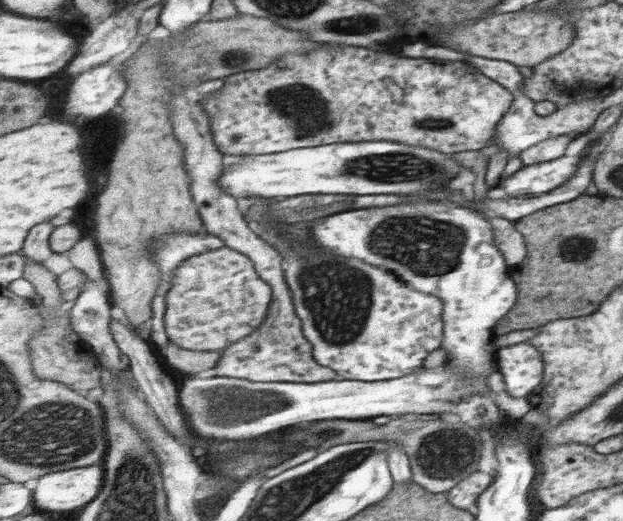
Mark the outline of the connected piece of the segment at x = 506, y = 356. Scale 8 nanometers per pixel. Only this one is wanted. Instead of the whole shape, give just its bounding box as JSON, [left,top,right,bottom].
[496,341,545,397]

